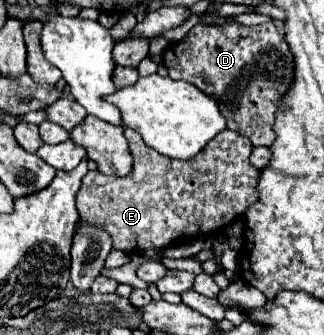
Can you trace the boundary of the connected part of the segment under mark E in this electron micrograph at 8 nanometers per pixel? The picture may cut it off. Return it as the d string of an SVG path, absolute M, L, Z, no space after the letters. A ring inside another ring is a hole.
M125 129L125 137L129 141L131 155L135 159L133 173L129 177L107 177L103 173L89 171L83 181L81 189L77 193L77 211L83 223L101 225L107 233L113 237L113 249L121 251L143 251L149 247L169 247L181 239L195 237L195 235L209 235L215 233L215 229L225 229L231 225L237 217L241 217L247 207L257 201L257 183L261 169L253 167L249 161L251 155L251 141L241 137L235 131L225 129L217 133L209 141L209 145L197 153L193 159L181 161L181 159L169 159L153 149L149 149L133 129Z

